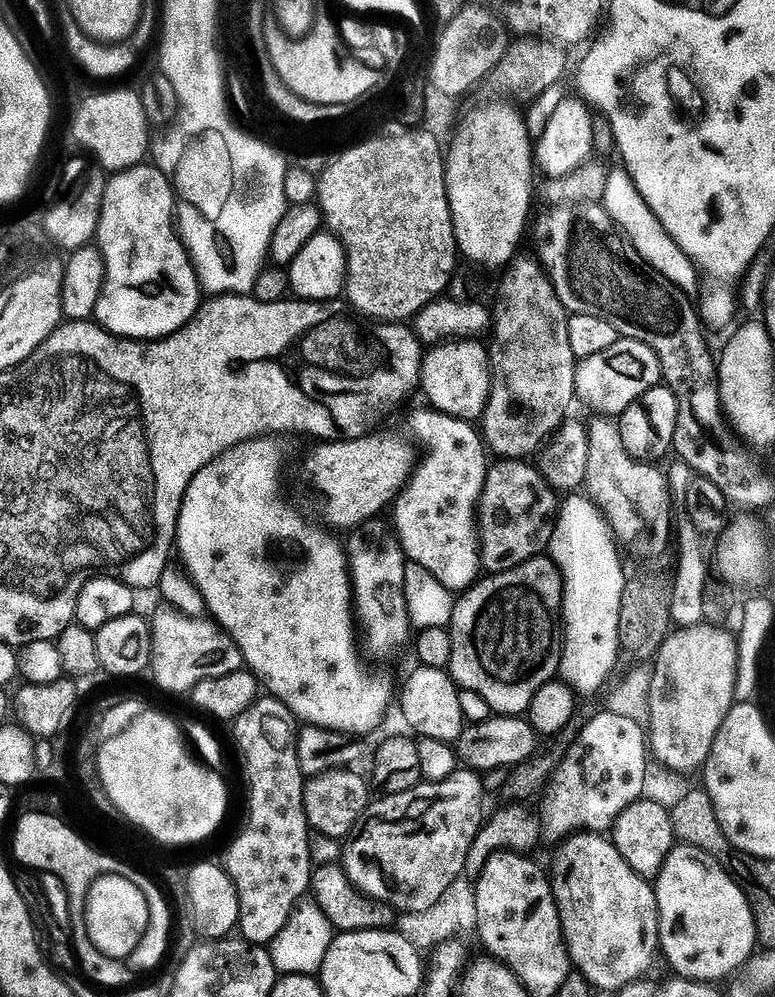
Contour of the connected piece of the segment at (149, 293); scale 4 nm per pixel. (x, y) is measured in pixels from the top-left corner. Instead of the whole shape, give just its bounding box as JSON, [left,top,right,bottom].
[95,166,202,342]

